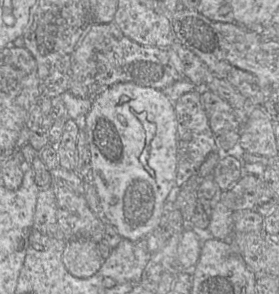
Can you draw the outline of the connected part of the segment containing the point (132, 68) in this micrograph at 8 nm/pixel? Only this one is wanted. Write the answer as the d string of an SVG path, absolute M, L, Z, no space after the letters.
M115 22L93 23L76 48L70 71L68 91L75 97L95 99L118 83L134 83L163 91L182 77L182 64L171 48L140 45L126 37Z

